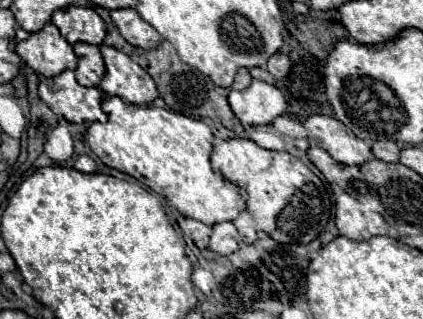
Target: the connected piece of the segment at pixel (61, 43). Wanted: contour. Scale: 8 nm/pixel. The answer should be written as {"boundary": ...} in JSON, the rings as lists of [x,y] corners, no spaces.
{"boundary":[[[46,23],[26,41],[20,41],[16,53],[28,67],[44,77],[54,77],[64,69],[76,69],[76,53],[72,51],[72,45],[52,23]]]}

